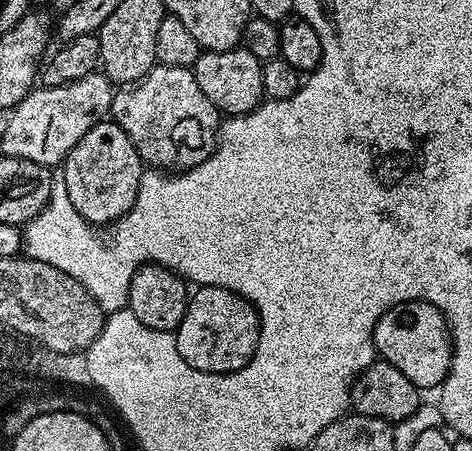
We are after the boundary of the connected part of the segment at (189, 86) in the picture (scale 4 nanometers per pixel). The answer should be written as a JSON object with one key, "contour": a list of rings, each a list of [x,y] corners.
{"contour":[[[153,67],[139,83],[118,90],[113,97],[112,122],[118,123],[131,137],[131,145],[150,168],[180,173],[211,157],[223,116],[207,101],[199,81],[188,67]]]}

